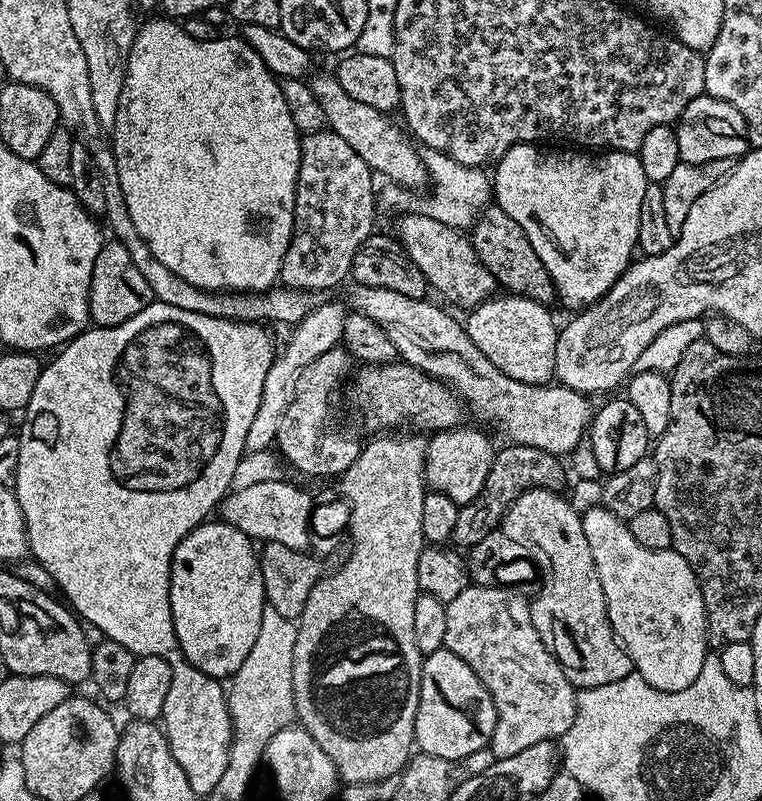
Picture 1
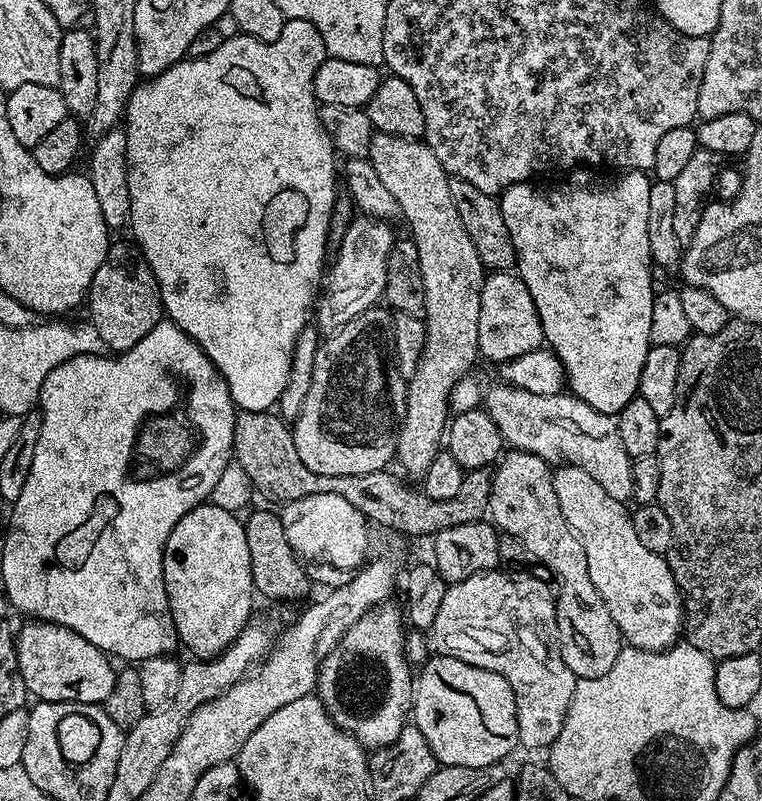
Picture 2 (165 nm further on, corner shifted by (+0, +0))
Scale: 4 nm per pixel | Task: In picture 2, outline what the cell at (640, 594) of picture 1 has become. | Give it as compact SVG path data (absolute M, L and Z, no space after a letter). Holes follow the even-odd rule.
M560 466L555 469L552 481L562 506L562 514L586 550L590 582L594 582L602 602L606 602L606 610L610 610L610 618L618 626L621 637L631 647L647 652L662 652L672 647L681 639L686 624L686 600L680 597L680 584L671 566L664 561L667 559L661 553L646 550L646 546L642 546L634 531L632 512L624 509L627 508L625 501L610 498L610 494L606 494L606 490L602 490L602 486L594 482L590 474L586 474L586 470Z

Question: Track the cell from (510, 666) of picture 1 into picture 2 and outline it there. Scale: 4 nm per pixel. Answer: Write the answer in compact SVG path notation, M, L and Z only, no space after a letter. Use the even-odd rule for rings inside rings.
M493 570L491 572L479 572L470 578L466 578L457 584L448 584L446 594L442 598L442 606L438 606L438 614L434 617L434 626L426 636L426 643L433 653L437 656L453 656L462 662L470 662L470 666L478 666L490 670L494 674L502 674L506 682L510 682L510 690L514 690L516 699L516 735L521 745L525 744L528 748L547 749L558 738L558 734L564 725L564 719L570 708L570 698L574 698L574 686L577 677L566 666L564 657L560 655L560 631L556 625L556 598L553 589L548 589L549 585L545 581L537 578L535 575L529 576L511 576L508 572Z

